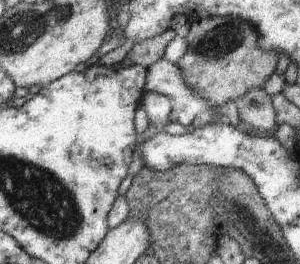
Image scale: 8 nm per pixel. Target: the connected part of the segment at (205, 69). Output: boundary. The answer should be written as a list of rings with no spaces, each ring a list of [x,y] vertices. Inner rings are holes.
[[[229,16],[194,21],[190,27],[188,51],[175,65],[182,69],[184,81],[200,91],[212,107],[225,108],[228,101],[242,97],[252,87],[263,87],[278,67],[278,51],[266,51],[258,45],[258,33],[246,19]]]

